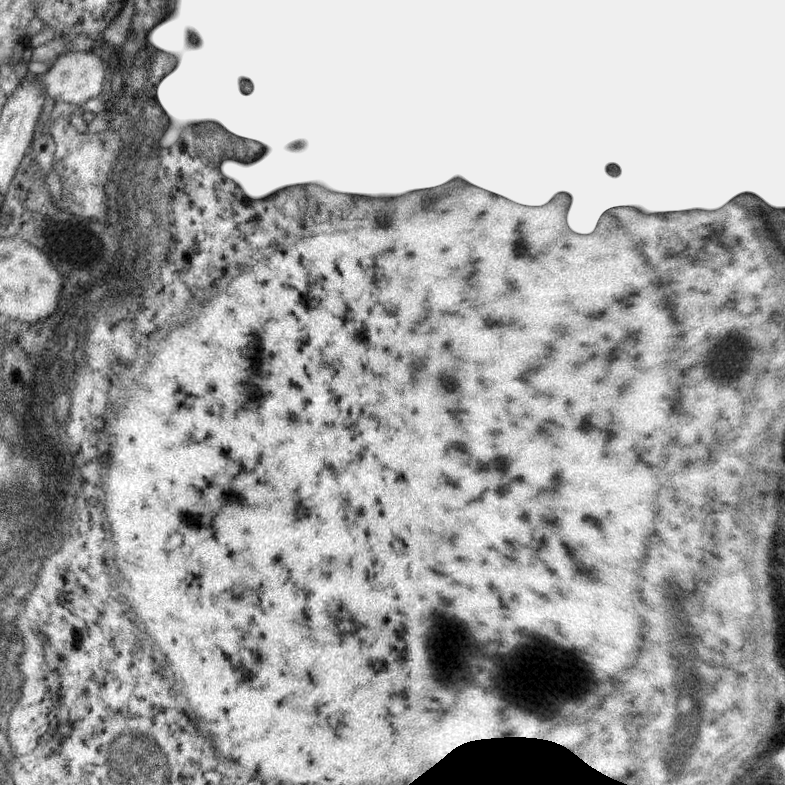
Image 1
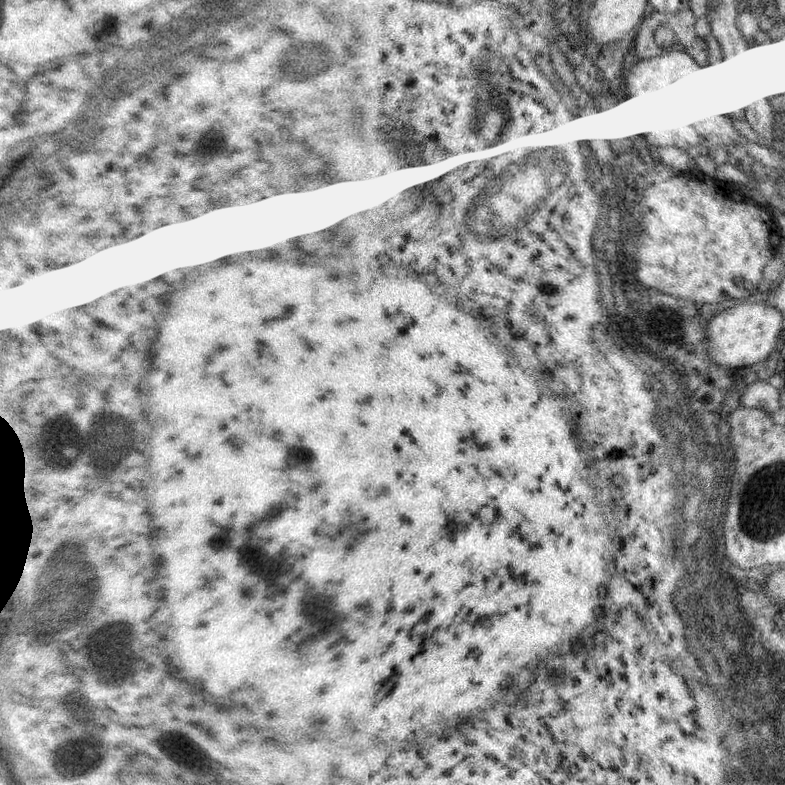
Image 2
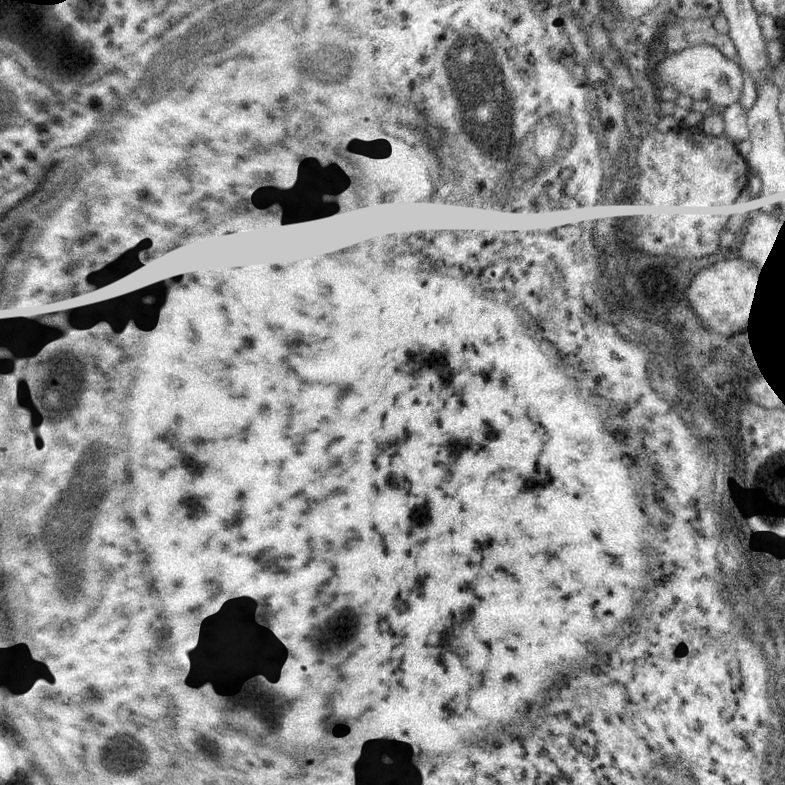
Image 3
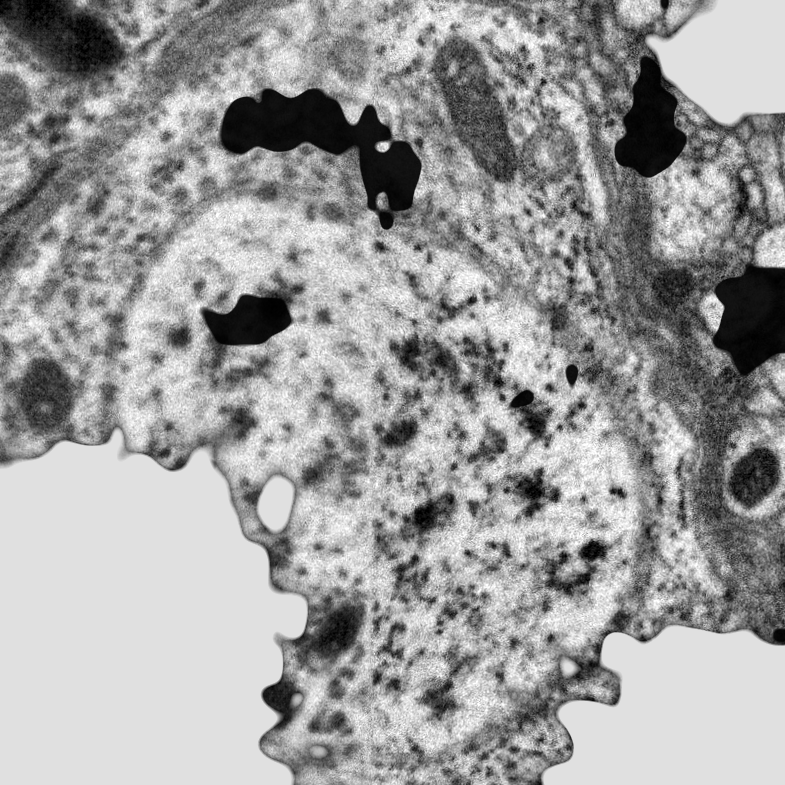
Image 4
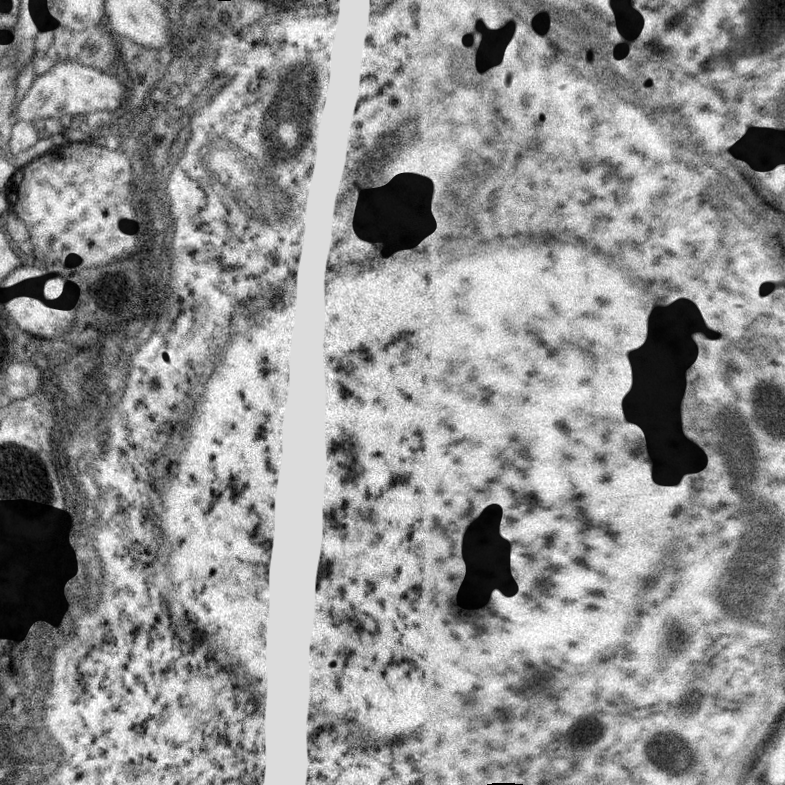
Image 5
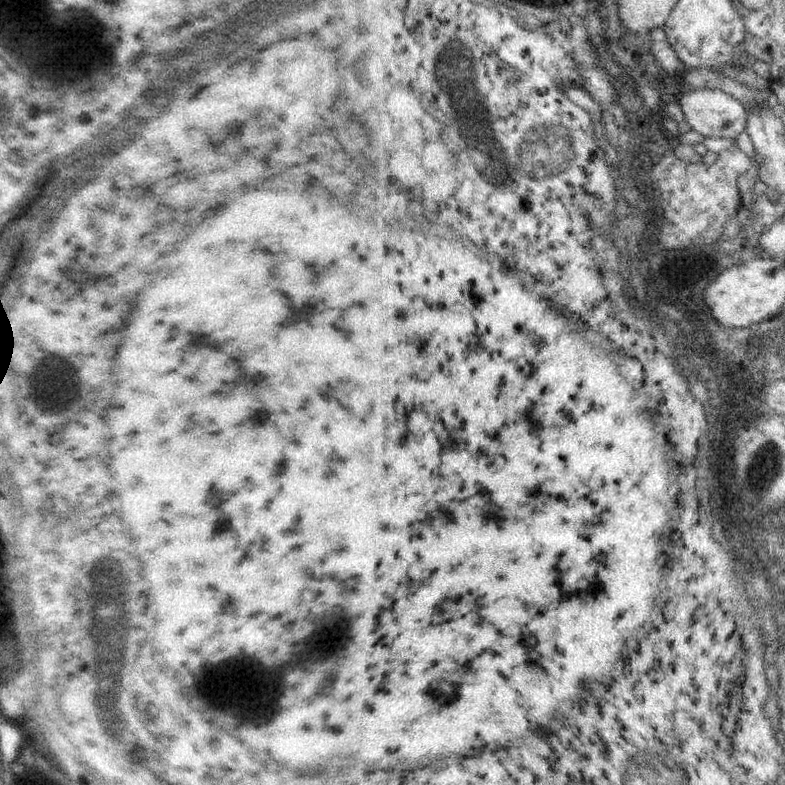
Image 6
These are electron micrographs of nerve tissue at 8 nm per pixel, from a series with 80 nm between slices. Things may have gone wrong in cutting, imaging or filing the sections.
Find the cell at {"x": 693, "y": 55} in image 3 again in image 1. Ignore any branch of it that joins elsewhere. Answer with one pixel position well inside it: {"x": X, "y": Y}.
{"x": 74, "y": 77}

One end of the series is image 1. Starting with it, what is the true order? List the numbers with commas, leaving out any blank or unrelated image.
1, 6, 4, 3, 5, 2

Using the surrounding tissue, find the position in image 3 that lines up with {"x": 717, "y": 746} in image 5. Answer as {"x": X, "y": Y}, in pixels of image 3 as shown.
{"x": 64, "y": 744}

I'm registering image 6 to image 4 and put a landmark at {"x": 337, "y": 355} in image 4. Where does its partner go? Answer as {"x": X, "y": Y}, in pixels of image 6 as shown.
{"x": 353, "y": 361}

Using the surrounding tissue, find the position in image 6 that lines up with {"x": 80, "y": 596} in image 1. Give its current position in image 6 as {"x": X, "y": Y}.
{"x": 712, "y": 604}

